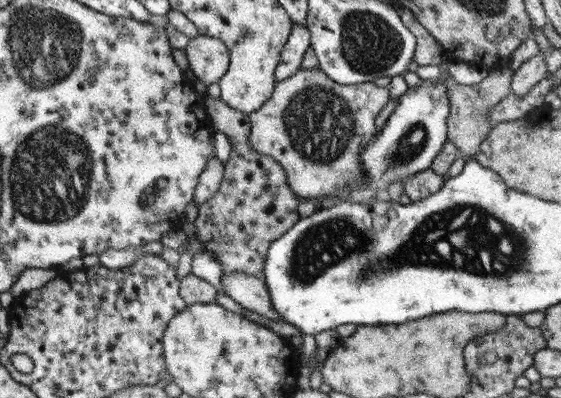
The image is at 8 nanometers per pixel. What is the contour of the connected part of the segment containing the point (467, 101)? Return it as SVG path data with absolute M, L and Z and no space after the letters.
M443 64L440 81L444 83L448 93L450 103L450 114L447 121L448 140L452 141L460 151L459 156L467 160L475 158L474 155L479 151L480 143L487 137L493 129L488 119L488 113L511 91L511 80L514 70L511 68L499 67L498 71L491 72L478 84L463 85L457 83L450 71Z

